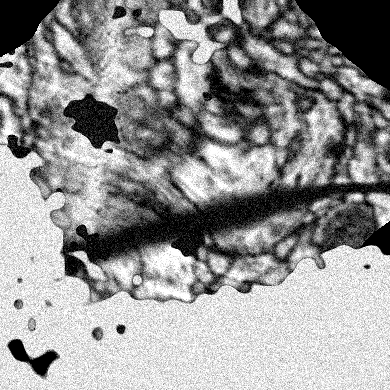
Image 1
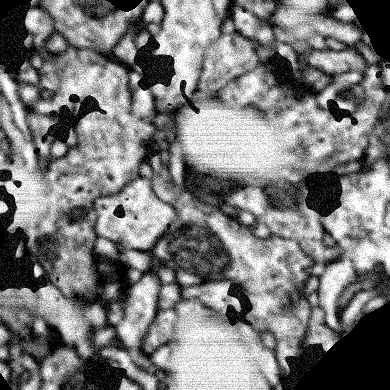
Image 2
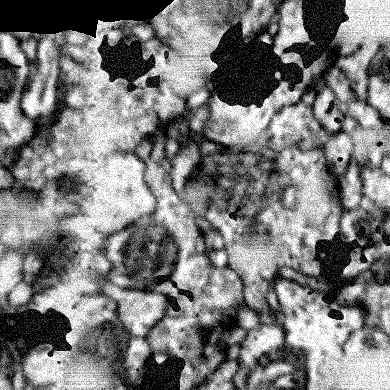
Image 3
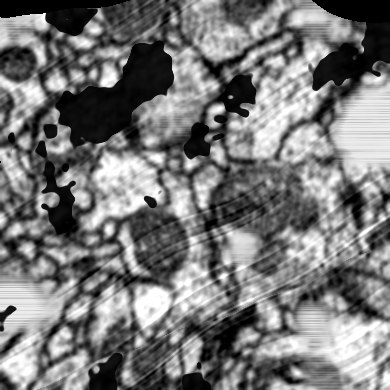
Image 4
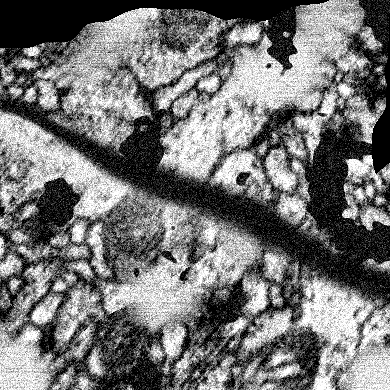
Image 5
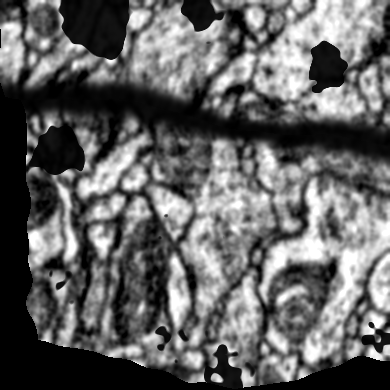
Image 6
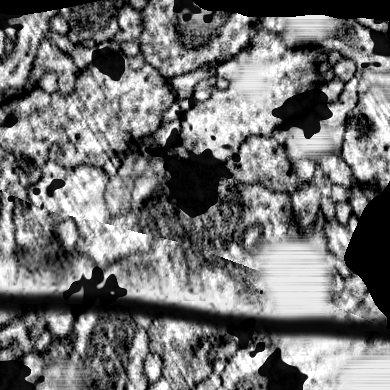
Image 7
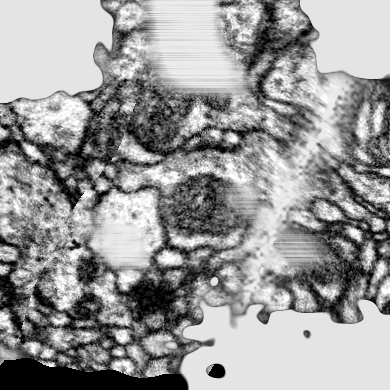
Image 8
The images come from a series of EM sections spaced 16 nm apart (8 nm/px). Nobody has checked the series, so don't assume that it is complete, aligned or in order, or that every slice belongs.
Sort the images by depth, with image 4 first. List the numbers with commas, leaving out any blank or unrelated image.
4, 5, 8, 3, 7, 2, 1, 6

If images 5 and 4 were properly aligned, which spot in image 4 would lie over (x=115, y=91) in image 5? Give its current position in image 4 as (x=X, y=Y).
(x=179, y=66)

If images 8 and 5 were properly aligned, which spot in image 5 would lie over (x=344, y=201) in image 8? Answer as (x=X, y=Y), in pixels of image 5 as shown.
(x=191, y=358)

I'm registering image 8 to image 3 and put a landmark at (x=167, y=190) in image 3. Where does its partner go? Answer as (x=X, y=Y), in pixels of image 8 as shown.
(x=148, y=171)

